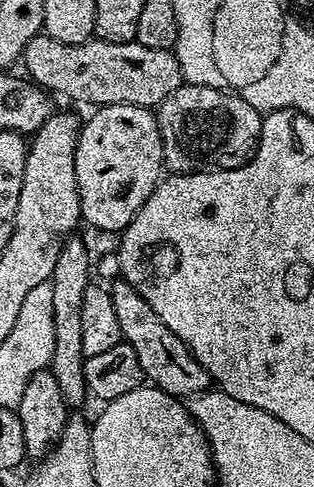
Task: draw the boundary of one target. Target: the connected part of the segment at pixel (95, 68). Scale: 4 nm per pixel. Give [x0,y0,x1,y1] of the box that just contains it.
[20,33,184,109]

